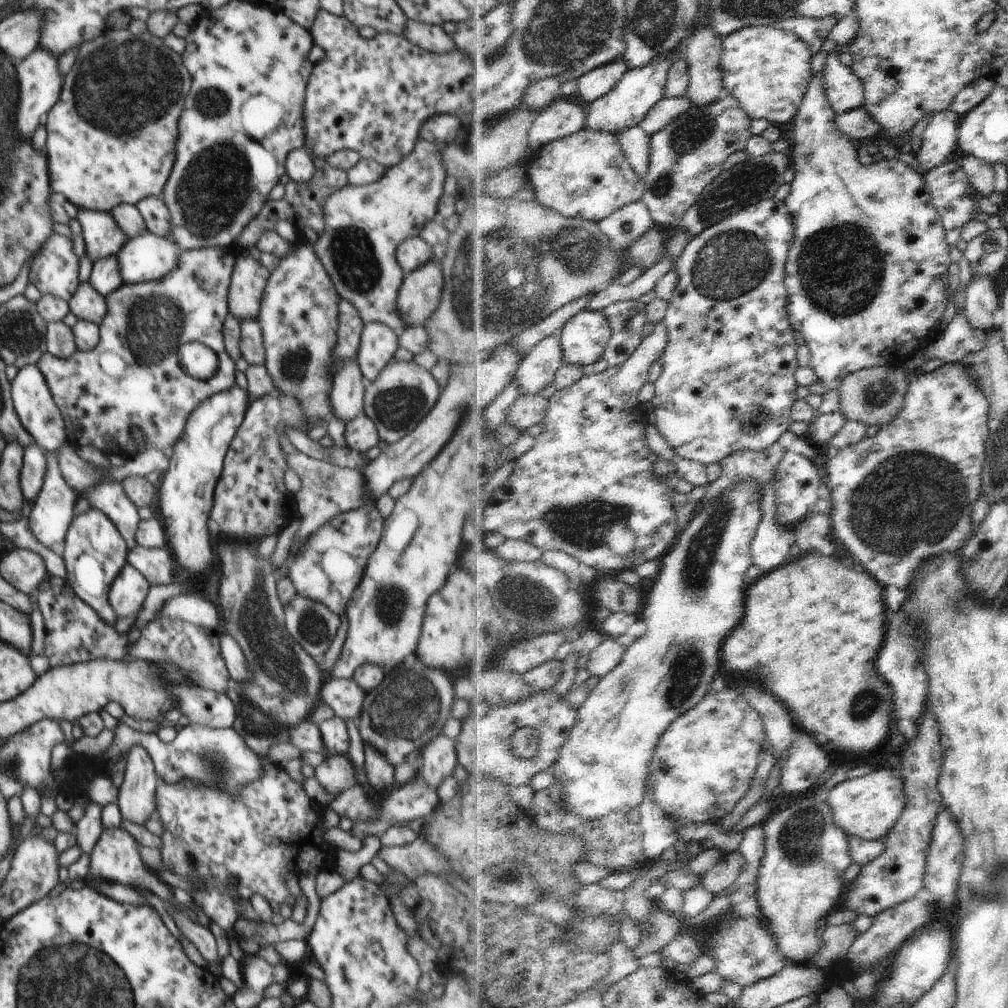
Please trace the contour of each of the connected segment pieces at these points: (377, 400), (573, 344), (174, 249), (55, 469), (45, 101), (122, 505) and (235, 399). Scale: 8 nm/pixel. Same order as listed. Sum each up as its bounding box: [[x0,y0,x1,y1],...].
[[362,360,441,444],[560,311,614,366],[116,230,181,283],[28,452,80,549],[16,46,64,139],[85,481,141,551],[157,384,249,574]]

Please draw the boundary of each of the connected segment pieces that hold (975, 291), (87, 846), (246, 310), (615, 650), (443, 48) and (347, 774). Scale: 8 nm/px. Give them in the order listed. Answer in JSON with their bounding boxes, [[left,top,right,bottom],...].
[[964,276,999,340],[75,801,103,854],[227,250,270,320],[589,639,628,678],[404,19,457,54],[315,754,356,796]]

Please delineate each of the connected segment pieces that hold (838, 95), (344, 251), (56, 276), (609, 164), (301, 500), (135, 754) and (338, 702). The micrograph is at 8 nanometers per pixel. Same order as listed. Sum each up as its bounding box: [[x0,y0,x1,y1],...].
[[825,51,867,115],[314,139,452,336],[29,231,79,303],[528,127,648,223],[289,453,377,548],[117,746,160,824],[321,678,366,721]]

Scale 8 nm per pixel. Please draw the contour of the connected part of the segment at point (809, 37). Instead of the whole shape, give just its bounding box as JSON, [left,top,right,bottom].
[776,17,836,54]

